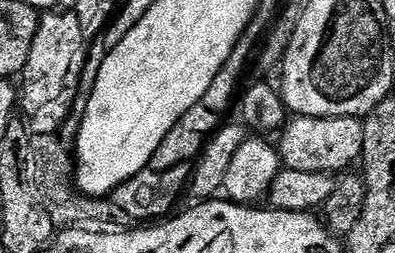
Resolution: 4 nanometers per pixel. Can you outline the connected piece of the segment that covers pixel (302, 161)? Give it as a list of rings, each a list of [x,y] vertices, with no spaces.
[[[303,117],[290,118],[280,132],[279,154],[285,167],[299,169],[303,173],[323,171],[341,173],[361,158],[363,149],[363,123],[361,119],[347,117]]]

